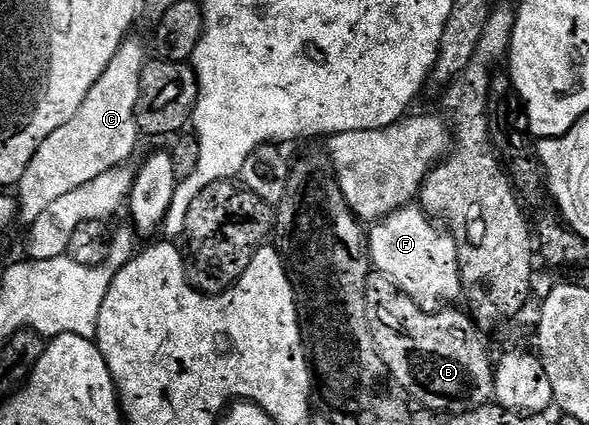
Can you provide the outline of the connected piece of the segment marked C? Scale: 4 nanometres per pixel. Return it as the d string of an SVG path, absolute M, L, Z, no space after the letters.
M134 36L127 37L116 56L112 56L108 68L104 68L100 80L92 84L84 104L76 108L76 116L72 116L68 124L56 128L56 132L40 144L16 187L23 223L34 222L36 216L40 216L48 204L60 200L60 196L68 196L68 192L92 184L96 176L104 176L104 172L129 163L140 139L136 108L140 100L140 76L147 61L145 44L137 42Z

